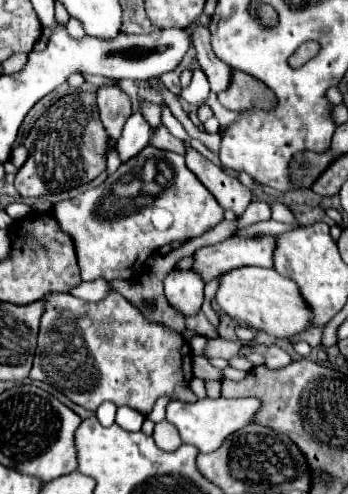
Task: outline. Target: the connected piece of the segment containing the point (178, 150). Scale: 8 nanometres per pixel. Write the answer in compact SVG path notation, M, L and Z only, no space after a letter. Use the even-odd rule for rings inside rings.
M159 126L159 128L153 130L151 144L159 150L169 150L169 152L175 152L175 154L181 154L181 156L185 154L185 144L181 140L177 140L175 136L171 136L165 126Z

